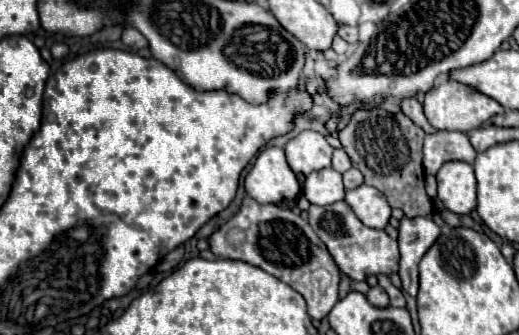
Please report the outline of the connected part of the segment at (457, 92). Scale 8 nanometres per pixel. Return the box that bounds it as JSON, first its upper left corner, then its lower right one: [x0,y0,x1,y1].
[423,80,503,132]

